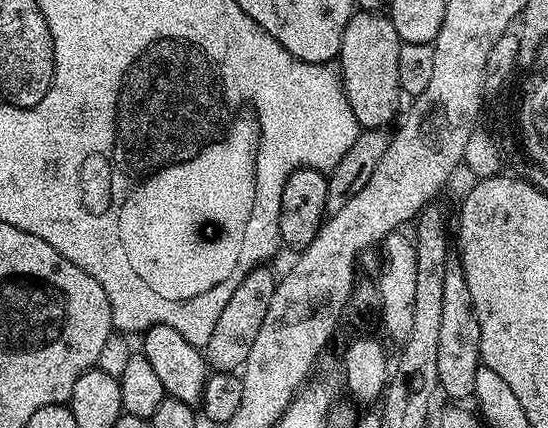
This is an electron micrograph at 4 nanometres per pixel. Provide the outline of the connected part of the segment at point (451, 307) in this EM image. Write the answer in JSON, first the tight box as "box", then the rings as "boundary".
{"box":[437,261,482,400],"boundary":[[[450,261],[443,273],[443,310],[439,324],[437,382],[440,390],[446,391],[453,398],[450,400],[468,400],[475,389],[475,373],[480,366],[482,361],[479,349],[479,321],[473,312],[473,298],[467,293],[467,283],[460,262]]]}

